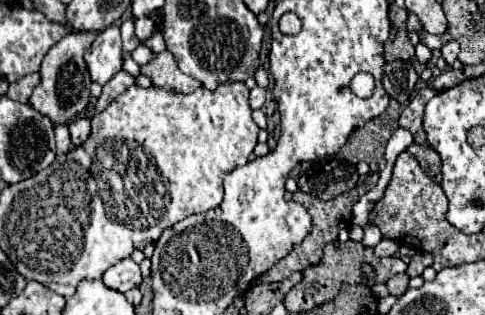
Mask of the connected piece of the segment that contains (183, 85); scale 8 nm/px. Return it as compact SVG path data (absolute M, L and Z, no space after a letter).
M168 50L156 54L152 62L144 64L142 66L142 74L150 76L154 86L172 88L172 90L182 92L182 94L190 94L190 92L200 88L198 80L194 80L192 76L180 72L178 64L174 62L174 56Z

